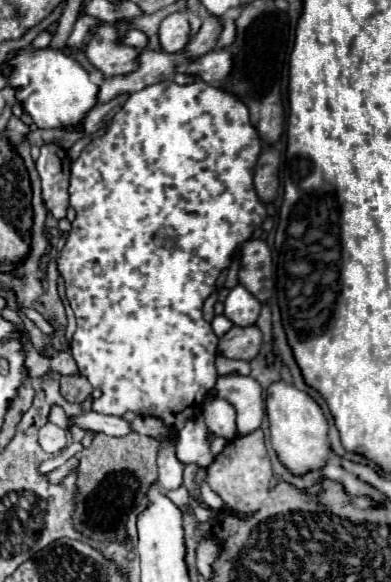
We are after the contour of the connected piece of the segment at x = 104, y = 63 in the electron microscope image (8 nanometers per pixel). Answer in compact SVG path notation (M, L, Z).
M97 24L91 28L91 40L85 44L85 54L105 78L111 78L135 70L139 50L131 46L115 46L115 28Z

